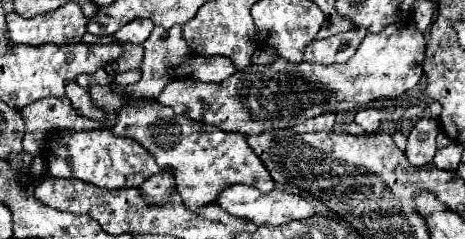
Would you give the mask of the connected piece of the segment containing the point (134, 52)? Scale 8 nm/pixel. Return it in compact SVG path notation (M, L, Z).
M119 43L123 47L123 57L117 57L117 65L115 71L129 71L129 69L139 69L141 67L141 59L143 59L143 47L141 45L133 45L133 43Z

